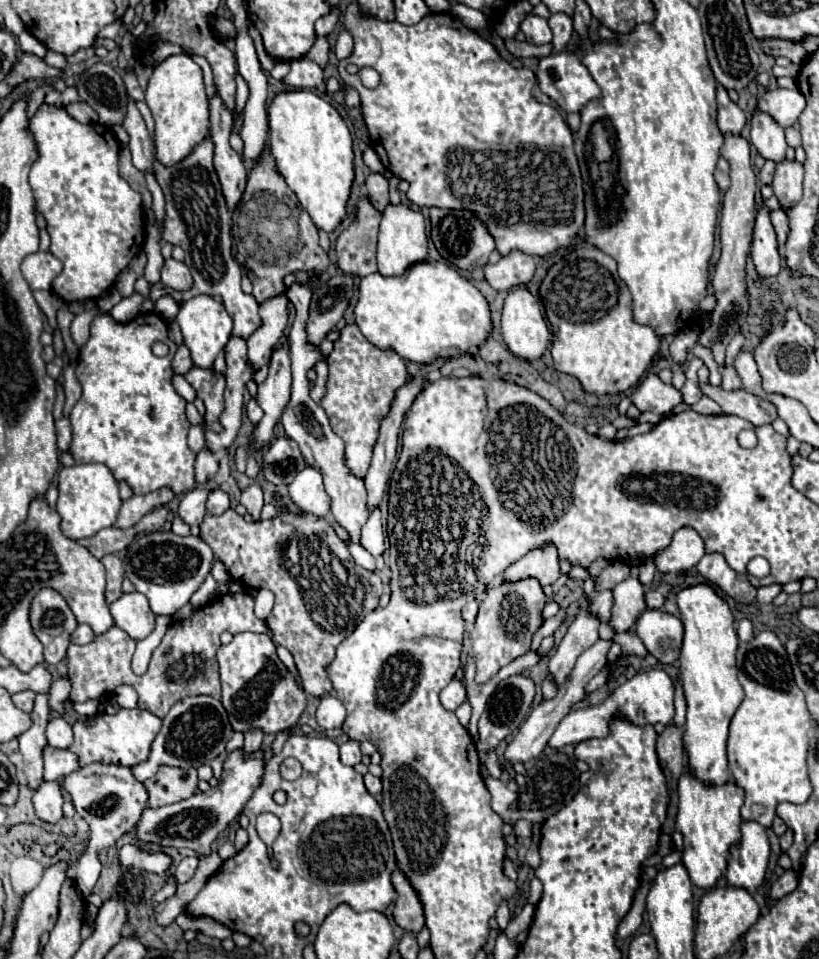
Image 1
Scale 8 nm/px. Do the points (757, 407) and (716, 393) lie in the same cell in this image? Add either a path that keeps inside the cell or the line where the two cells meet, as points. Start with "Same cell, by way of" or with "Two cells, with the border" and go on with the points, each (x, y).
Same cell, by way of (737, 404)

